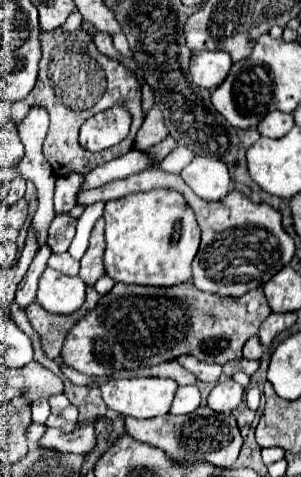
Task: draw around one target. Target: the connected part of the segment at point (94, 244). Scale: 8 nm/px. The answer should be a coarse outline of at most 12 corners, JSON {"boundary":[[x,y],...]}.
{"boundary":[[95,224],[79,276],[93,286],[103,276],[105,230]]}

